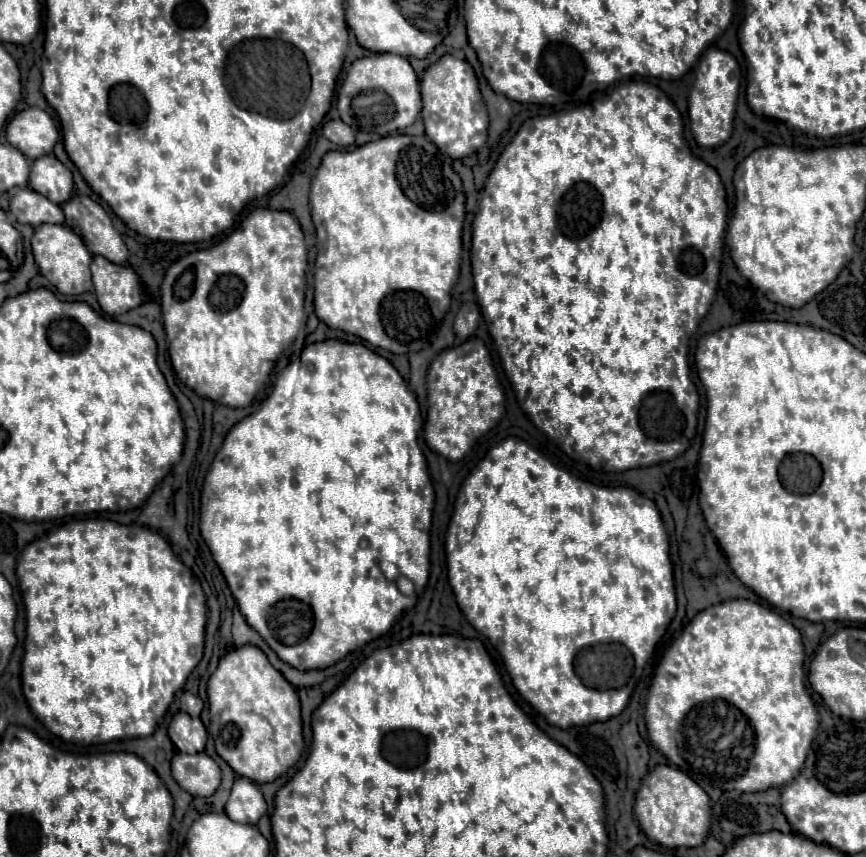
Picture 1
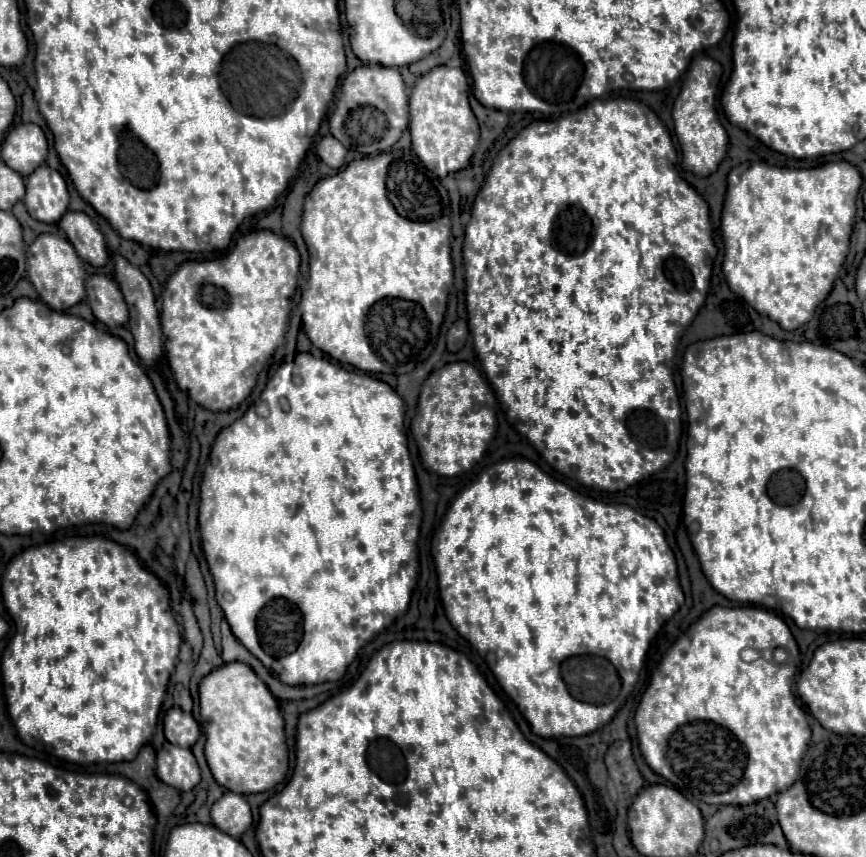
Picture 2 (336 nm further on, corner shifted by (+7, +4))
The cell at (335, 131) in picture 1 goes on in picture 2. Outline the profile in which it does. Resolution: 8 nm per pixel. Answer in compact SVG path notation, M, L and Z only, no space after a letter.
M326 135L318 147L316 147L318 157L332 169L340 169L344 165L344 157L346 157L346 149L342 147L342 143L338 143L338 139L334 139L332 135Z

